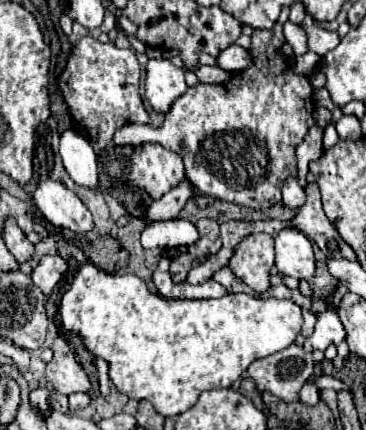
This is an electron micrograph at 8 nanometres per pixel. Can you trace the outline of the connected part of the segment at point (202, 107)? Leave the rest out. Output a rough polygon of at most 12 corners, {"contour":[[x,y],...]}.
{"contour":[[254,30],[254,64],[188,88],[158,140],[194,190],[280,202],[310,130],[312,86]]}

